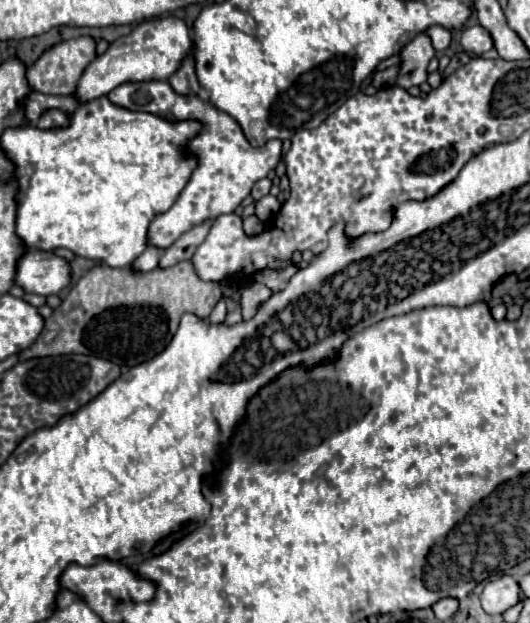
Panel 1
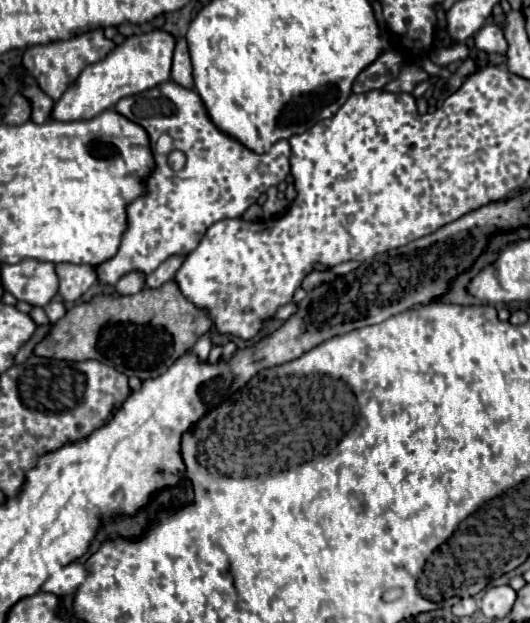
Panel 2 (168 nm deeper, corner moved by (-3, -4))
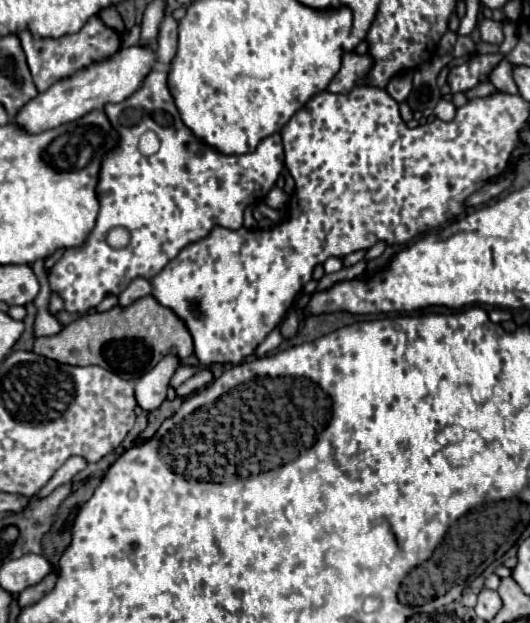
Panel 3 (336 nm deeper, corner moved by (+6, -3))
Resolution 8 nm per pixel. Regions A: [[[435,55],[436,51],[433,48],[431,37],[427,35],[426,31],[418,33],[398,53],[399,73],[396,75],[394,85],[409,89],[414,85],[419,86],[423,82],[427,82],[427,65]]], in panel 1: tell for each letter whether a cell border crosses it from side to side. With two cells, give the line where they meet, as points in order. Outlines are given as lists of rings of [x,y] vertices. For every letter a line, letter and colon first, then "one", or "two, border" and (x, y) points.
A: one

